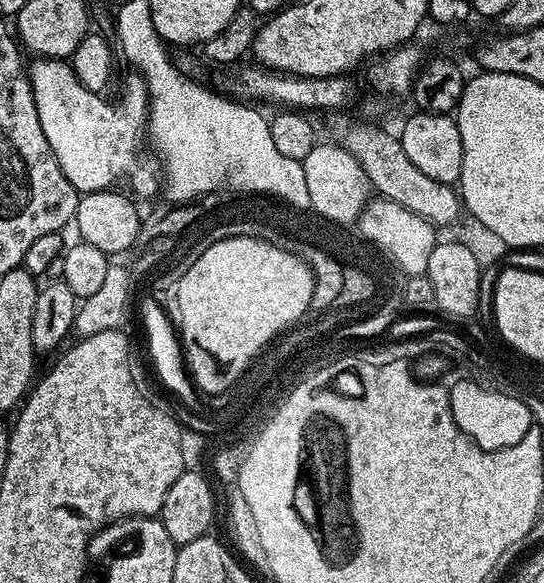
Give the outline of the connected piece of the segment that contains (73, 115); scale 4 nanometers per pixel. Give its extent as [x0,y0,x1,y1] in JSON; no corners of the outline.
[28,58,148,194]

